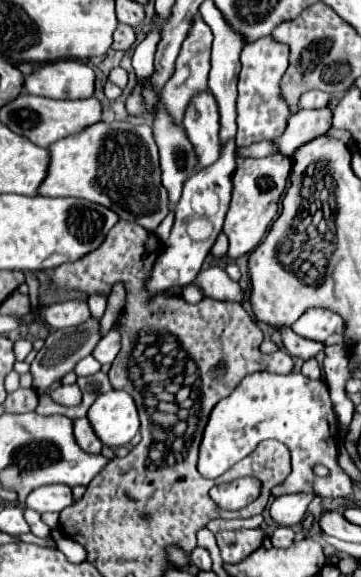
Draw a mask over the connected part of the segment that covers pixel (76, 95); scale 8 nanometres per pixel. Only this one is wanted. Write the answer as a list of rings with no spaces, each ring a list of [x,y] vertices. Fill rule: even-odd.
[[[61,59],[61,61],[35,65],[33,73],[25,77],[23,89],[31,95],[41,95],[49,99],[83,99],[93,95],[93,83],[95,83],[95,73],[89,65],[77,59]]]

